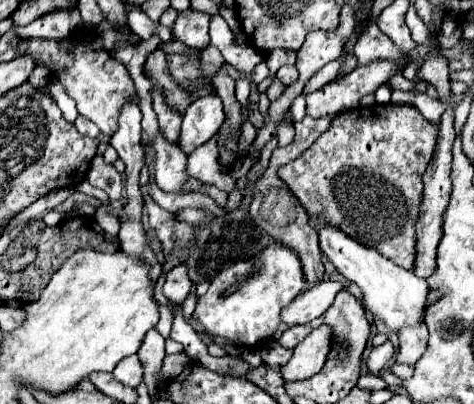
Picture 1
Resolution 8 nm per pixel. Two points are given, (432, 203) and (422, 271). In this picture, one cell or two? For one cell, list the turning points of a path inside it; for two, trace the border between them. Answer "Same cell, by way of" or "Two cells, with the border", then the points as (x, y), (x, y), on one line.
Same cell, by way of (433, 225)

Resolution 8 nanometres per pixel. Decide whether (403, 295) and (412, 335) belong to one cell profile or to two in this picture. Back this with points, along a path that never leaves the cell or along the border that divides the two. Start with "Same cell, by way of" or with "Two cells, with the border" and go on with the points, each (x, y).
Two cells, with the border (396, 333), (397, 330), (400, 330), (405, 326), (414, 326), (420, 325), (420, 323), (424, 323)

